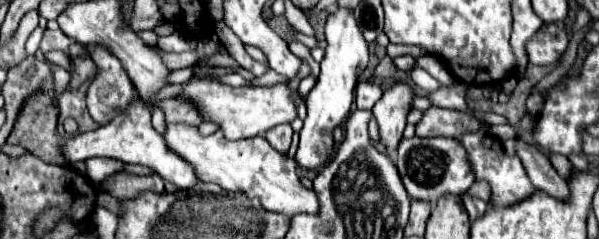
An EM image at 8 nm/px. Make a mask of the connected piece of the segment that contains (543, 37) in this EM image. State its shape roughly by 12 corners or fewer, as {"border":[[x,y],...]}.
{"border":[[544,23],[526,43],[532,65],[556,65],[568,49],[564,23]]}

